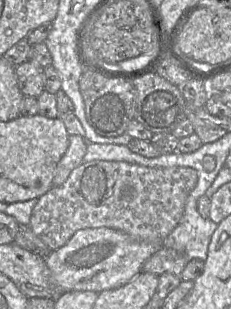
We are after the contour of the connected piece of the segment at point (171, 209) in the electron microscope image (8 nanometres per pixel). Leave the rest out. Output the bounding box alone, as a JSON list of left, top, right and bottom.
[29,160,198,251]

